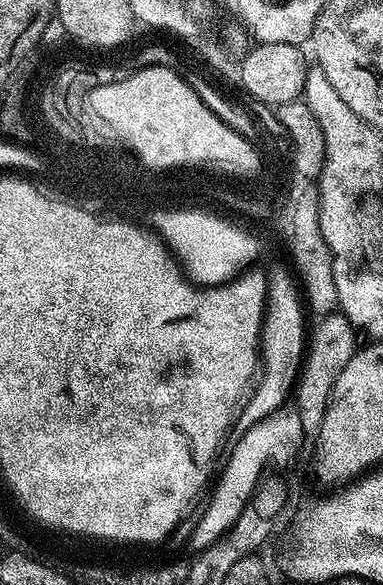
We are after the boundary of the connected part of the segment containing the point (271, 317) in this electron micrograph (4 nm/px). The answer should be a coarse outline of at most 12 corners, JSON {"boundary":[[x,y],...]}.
{"boundary":[[287,263],[266,272],[264,378],[240,434],[284,407],[306,356],[302,288]]}

